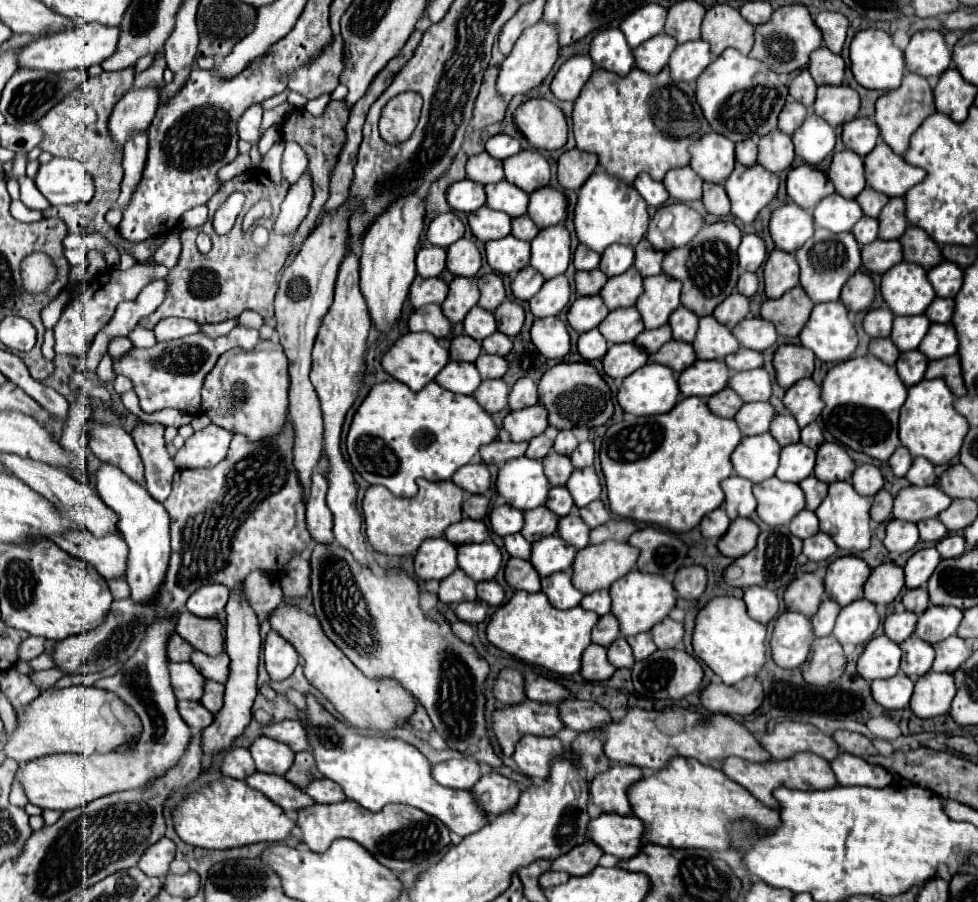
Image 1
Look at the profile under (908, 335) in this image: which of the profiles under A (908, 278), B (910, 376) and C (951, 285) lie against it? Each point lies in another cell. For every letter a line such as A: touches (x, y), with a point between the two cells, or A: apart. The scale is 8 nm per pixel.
A: touches (910, 315)
B: touches (908, 350)
C: apart

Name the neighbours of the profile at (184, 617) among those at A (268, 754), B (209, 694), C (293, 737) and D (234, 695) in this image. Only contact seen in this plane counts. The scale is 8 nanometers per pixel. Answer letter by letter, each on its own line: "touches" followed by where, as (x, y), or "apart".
A: apart
B: apart
C: apart
D: touches (224, 634)

